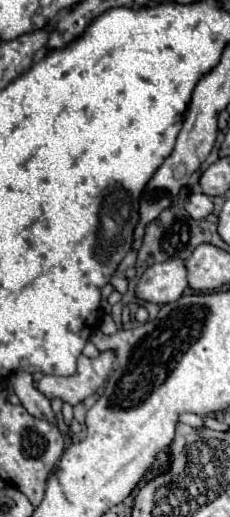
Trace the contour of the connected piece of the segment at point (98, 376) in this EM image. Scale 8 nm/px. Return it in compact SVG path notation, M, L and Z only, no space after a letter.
M101 352L93 360L81 354L77 360L77 372L73 376L43 376L37 382L37 388L49 400L59 398L75 406L103 386L109 372L113 370L113 360L113 352Z

